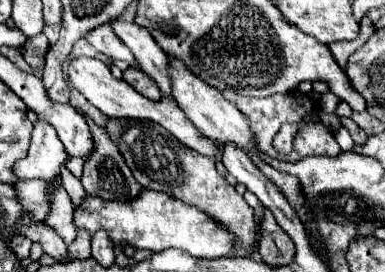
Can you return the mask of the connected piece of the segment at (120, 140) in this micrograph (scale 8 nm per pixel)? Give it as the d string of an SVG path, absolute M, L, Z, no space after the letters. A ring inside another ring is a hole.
M108 118L106 132L118 146L128 168L134 172L134 178L138 182L142 182L144 188L172 194L192 206L198 206L206 214L216 216L216 220L222 226L226 226L230 232L234 232L236 252L246 250L246 254L250 256L254 236L256 236L252 208L234 190L234 186L230 186L230 182L218 174L214 158L206 158L206 156L182 146L168 130L164 130L162 126L158 126L150 120ZM152 174L158 174L158 178L152 178ZM160 174L162 174L162 178L160 178Z

